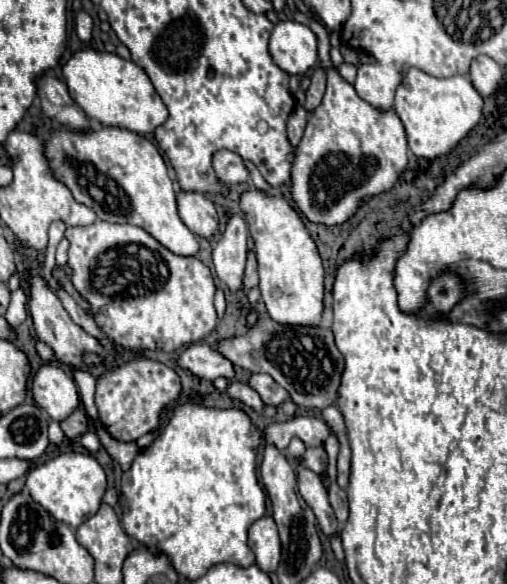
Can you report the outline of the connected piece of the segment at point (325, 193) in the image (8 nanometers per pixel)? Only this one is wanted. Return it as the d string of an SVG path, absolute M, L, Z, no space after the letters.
M330 67L326 93L322 97L322 103L314 109L314 113L308 119L304 137L298 145L292 165L292 195L298 211L314 223L320 221L326 225L344 223L356 213L364 197L378 195L390 189L404 171L406 163L408 163L408 141L396 111L394 109L380 111L374 105L366 103L364 99L358 97L354 85L344 81L336 67Z

